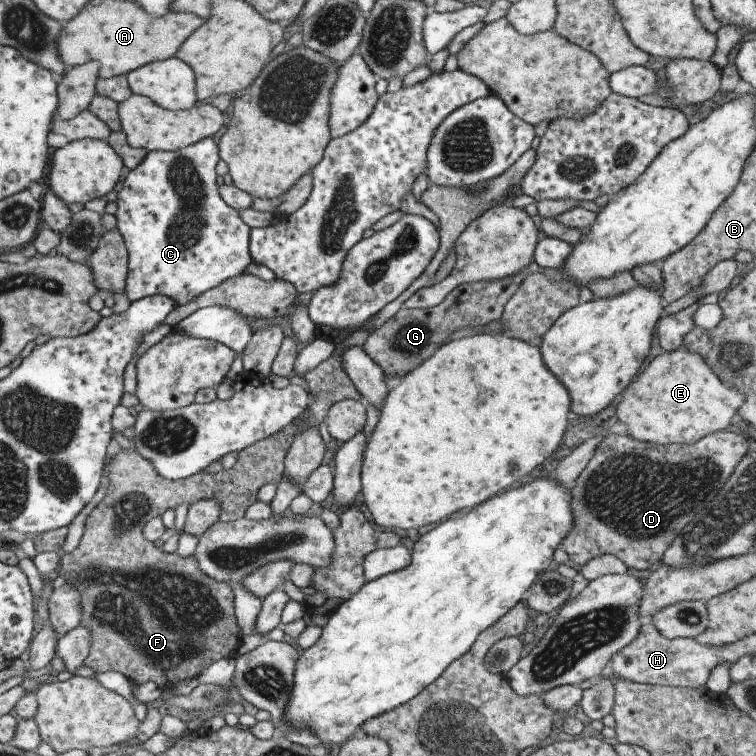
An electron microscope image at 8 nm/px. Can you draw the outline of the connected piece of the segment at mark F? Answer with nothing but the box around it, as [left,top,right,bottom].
[55,424,300,690]

